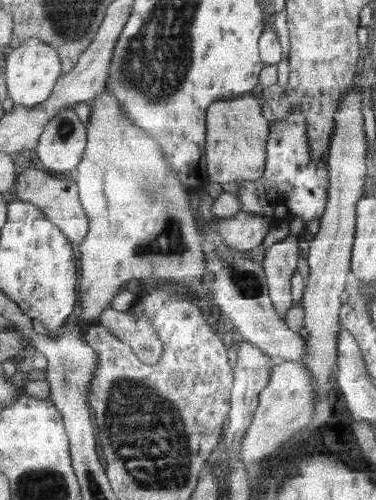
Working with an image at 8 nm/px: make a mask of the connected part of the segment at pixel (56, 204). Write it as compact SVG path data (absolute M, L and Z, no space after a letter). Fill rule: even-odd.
M26 169L18 177L18 187L16 189L18 189L16 191L18 200L34 203L41 207L46 217L56 223L72 243L80 245L85 241L85 237L89 234L90 220L81 202L78 184L73 177L57 179L50 176L48 170Z

